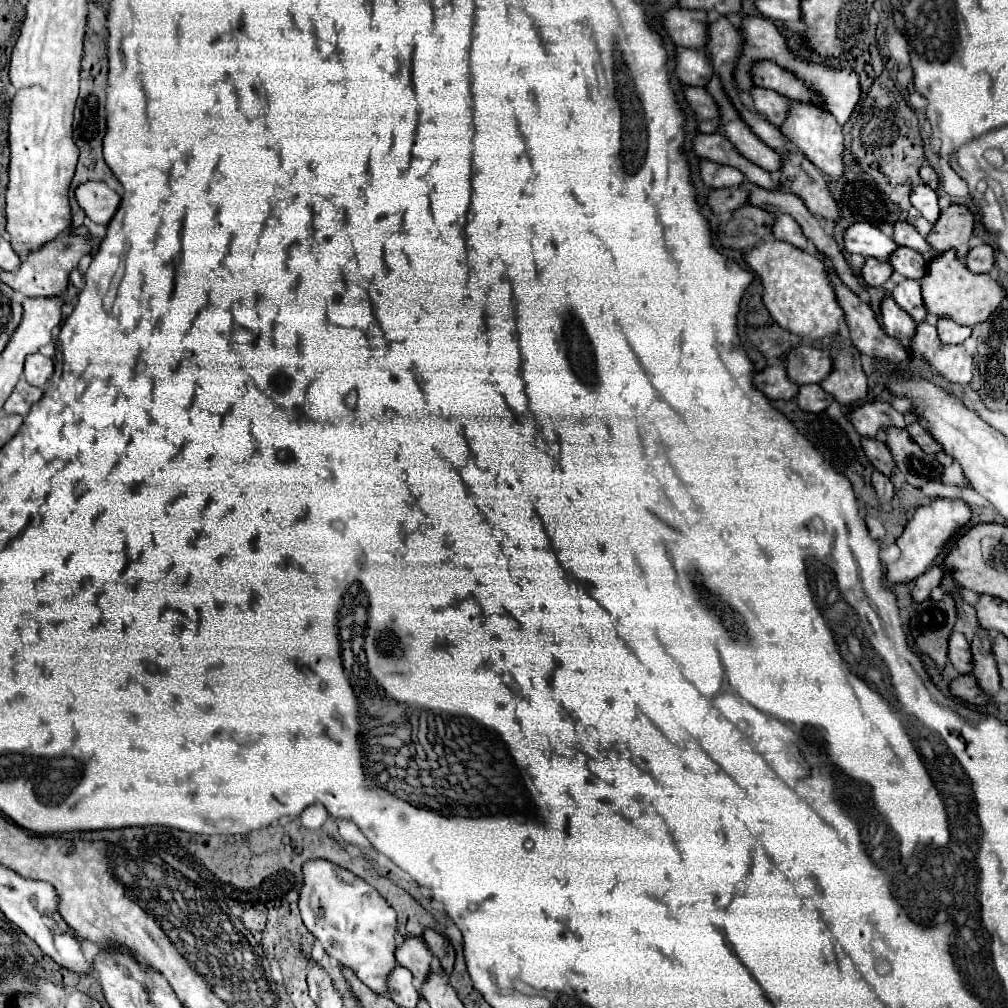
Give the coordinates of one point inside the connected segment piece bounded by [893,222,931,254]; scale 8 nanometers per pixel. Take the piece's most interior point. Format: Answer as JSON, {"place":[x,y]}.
{"place":[905,234]}

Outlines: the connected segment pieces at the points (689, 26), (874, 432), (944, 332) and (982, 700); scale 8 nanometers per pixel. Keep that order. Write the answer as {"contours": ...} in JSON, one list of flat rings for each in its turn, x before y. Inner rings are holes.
{"contours":[[[673,8,665,12,663,24,677,46,683,48,697,48,703,50,707,46,707,28,709,18,703,10,687,10,687,8]],[[865,402,851,412,855,430,865,438,877,438,885,428,905,428,905,418,887,402]],[[945,316,939,318,937,332,939,332,939,340,945,342,945,344,963,344,971,336,969,326,959,326,957,322,953,322,953,320,945,318]],[[961,674,951,682,951,694,961,698,967,704,973,706,983,706,991,700,991,696,985,696,985,692,979,688,977,680,973,674]]]}

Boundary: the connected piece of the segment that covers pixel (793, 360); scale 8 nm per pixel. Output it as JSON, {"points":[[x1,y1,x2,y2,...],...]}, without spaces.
{"points":[[797,346,787,358,787,374,797,384,815,384,829,376,833,356,829,350,813,346]]}

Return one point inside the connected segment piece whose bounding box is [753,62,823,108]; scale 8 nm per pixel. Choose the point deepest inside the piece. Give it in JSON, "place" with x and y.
{"place":[766,74]}

